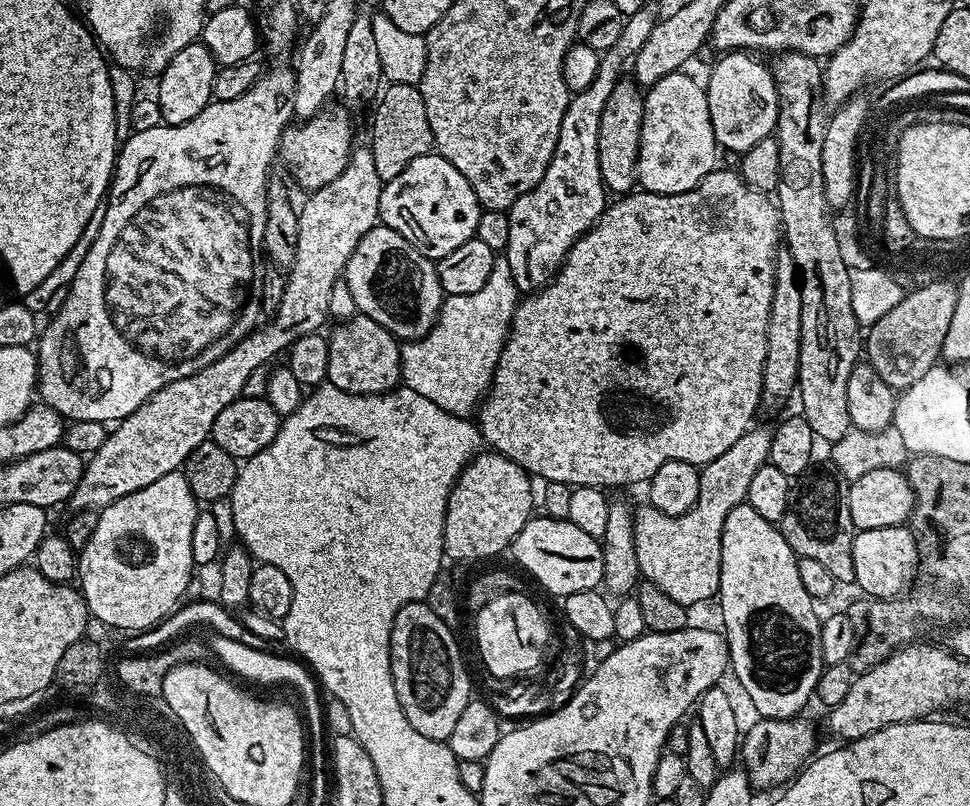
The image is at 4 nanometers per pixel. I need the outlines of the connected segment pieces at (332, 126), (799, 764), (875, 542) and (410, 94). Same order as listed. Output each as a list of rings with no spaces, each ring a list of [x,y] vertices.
[[[325,110],[308,119],[294,122],[281,131],[277,148],[279,159],[288,166],[303,191],[316,191],[338,178],[351,156],[354,147],[352,124],[342,110]]]
[[[803,715],[791,720],[757,719],[757,724],[747,725],[742,736],[739,755],[744,756],[742,767],[748,774],[753,789],[776,788],[787,785],[813,759],[816,748],[816,728]]]
[[[908,526],[895,528],[871,528],[859,530],[852,543],[852,561],[856,575],[855,587],[860,587],[865,597],[873,600],[895,600],[905,595],[904,591],[918,576],[920,550],[916,533]]]
[[[388,84],[379,93],[372,112],[372,141],[374,170],[382,182],[398,178],[414,158],[422,158],[433,151],[430,118],[426,118],[426,102],[414,84]]]

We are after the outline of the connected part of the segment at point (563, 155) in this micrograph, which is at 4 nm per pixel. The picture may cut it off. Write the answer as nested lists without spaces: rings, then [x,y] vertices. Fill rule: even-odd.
[[[647,2],[637,13],[627,17],[617,42],[602,52],[598,74],[586,90],[575,93],[562,114],[562,130],[558,134],[558,146],[546,166],[546,174],[522,198],[507,209],[510,222],[510,238],[506,255],[510,262],[510,274],[514,274],[517,293],[538,292],[551,282],[564,264],[569,250],[578,238],[592,229],[606,207],[606,189],[602,170],[598,166],[598,122],[602,118],[602,106],[610,98],[617,81],[622,78],[626,65],[642,50],[642,42],[650,38],[658,19],[655,3]]]

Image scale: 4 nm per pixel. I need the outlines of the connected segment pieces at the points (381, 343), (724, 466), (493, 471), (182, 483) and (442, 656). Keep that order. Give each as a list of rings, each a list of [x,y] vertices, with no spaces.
[[[352,316],[349,320],[339,321],[333,332],[327,333],[330,346],[330,366],[327,383],[338,386],[350,394],[382,394],[390,392],[401,383],[400,350],[401,341],[378,326],[374,318]]]
[[[753,426],[748,429],[726,454],[718,454],[708,464],[700,468],[700,489],[698,490],[698,502],[686,514],[671,516],[662,514],[662,510],[652,507],[651,504],[641,503],[641,508],[637,507],[632,514],[634,522],[634,550],[638,553],[638,566],[640,574],[644,580],[654,582],[658,590],[670,594],[674,602],[685,606],[700,604],[703,600],[708,600],[717,595],[720,591],[720,571],[722,570],[722,526],[726,522],[726,514],[734,510],[734,506],[745,503],[750,490],[750,481],[754,479],[754,474],[768,463],[770,454],[770,442],[772,441],[772,428],[759,428]]]
[[[484,450],[472,457],[468,465],[460,471],[456,484],[448,495],[446,518],[444,519],[444,555],[451,560],[484,560],[487,556],[496,556],[500,551],[511,549],[512,541],[524,529],[526,522],[532,519],[532,483],[533,477],[525,472],[510,458],[495,450]]]
[[[183,471],[166,474],[158,478],[158,482],[150,482],[150,486],[134,494],[126,494],[110,506],[99,509],[97,526],[90,540],[78,552],[78,588],[88,604],[89,613],[112,628],[125,628],[125,633],[133,634],[156,627],[176,611],[185,599],[184,591],[194,571],[190,534],[194,534],[197,511],[197,498],[190,490]]]
[[[417,602],[402,606],[394,618],[394,626],[390,634],[390,666],[394,690],[398,694],[398,702],[406,714],[406,722],[418,730],[418,734],[426,734],[426,738],[447,741],[454,730],[462,710],[466,710],[469,700],[473,699],[472,680],[468,677],[468,668],[464,665],[464,656],[460,653],[460,644],[456,641],[453,629],[430,610],[426,602]]]

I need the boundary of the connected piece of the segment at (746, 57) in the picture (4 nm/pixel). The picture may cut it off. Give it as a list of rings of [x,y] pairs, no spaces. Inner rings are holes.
[[[733,50],[721,55],[706,79],[708,109],[714,138],[721,149],[729,148],[743,154],[754,142],[773,135],[778,118],[778,94],[769,65],[759,64],[755,55],[744,50]]]

